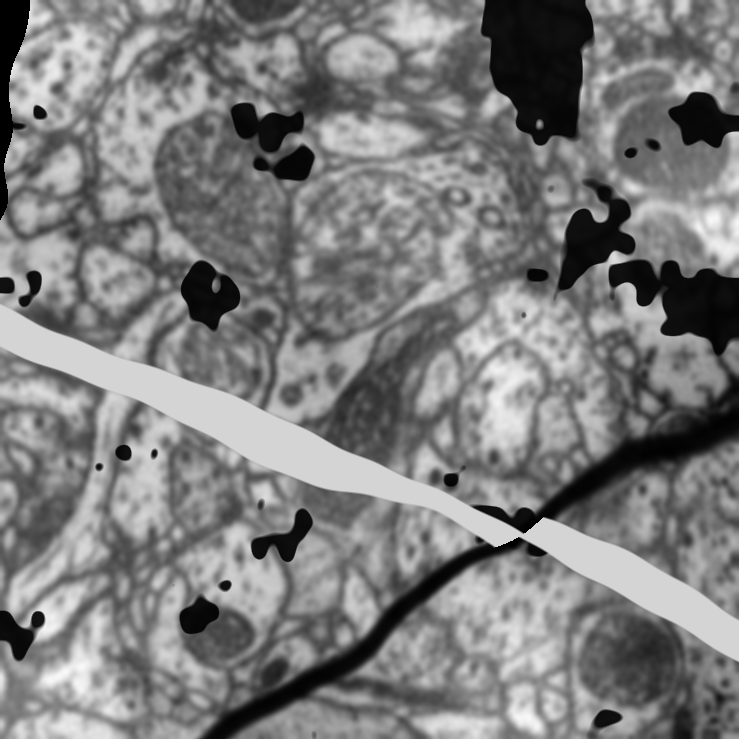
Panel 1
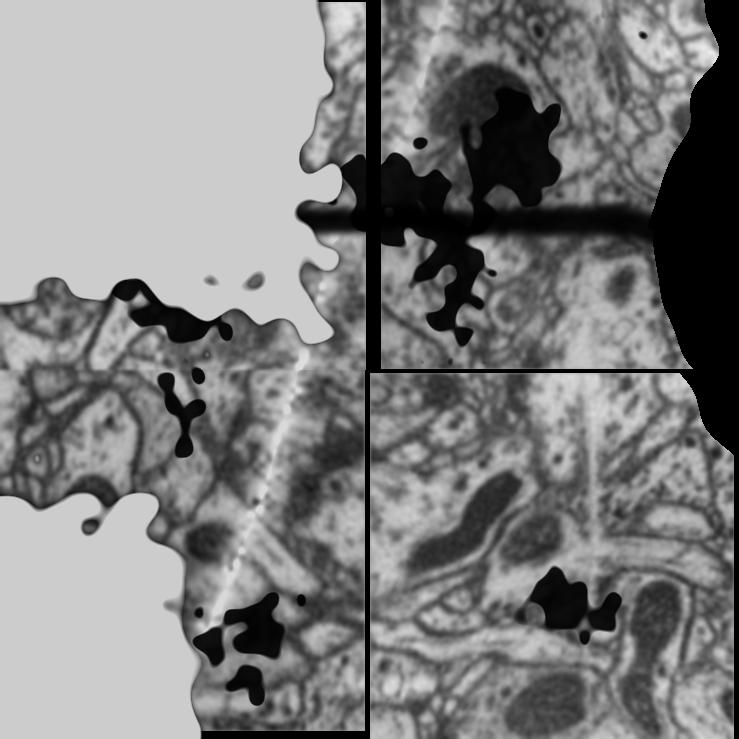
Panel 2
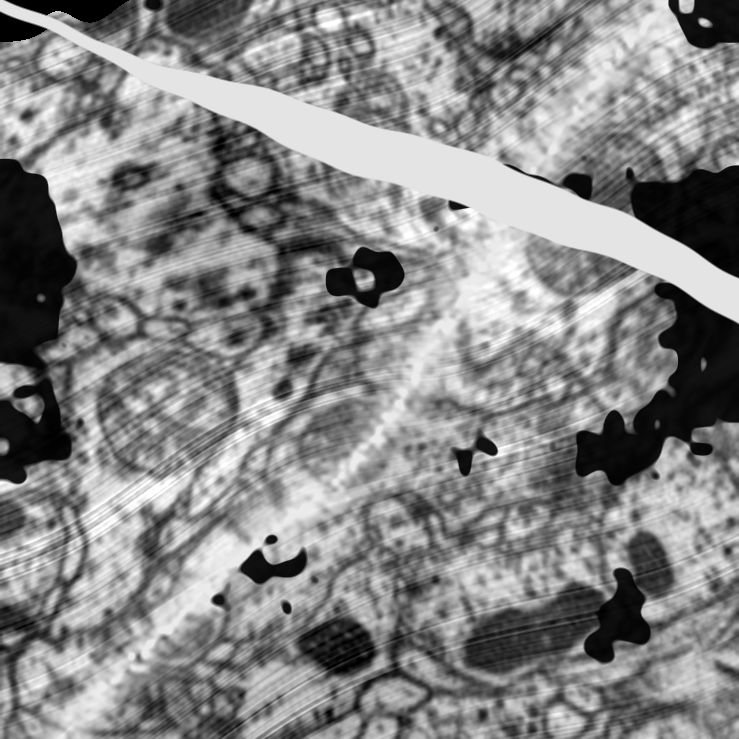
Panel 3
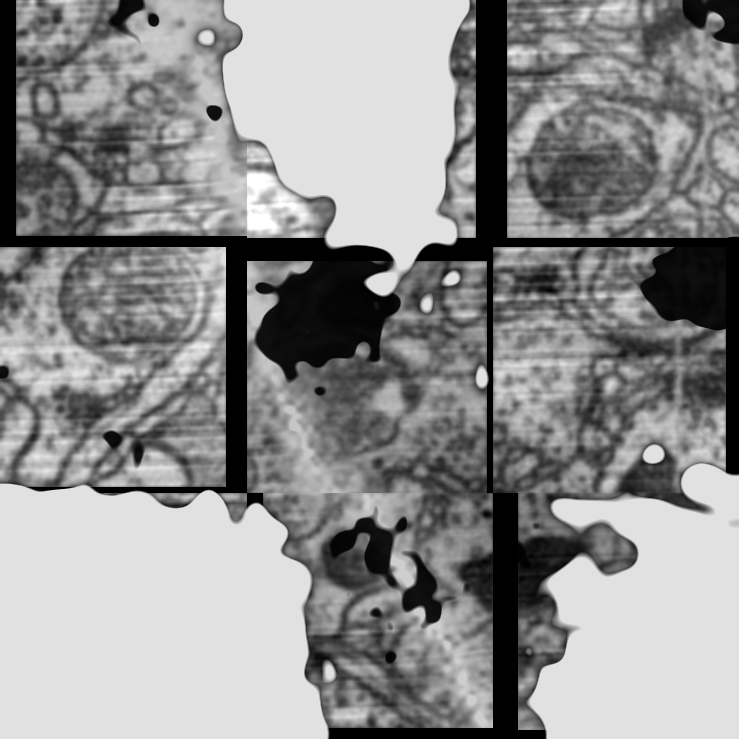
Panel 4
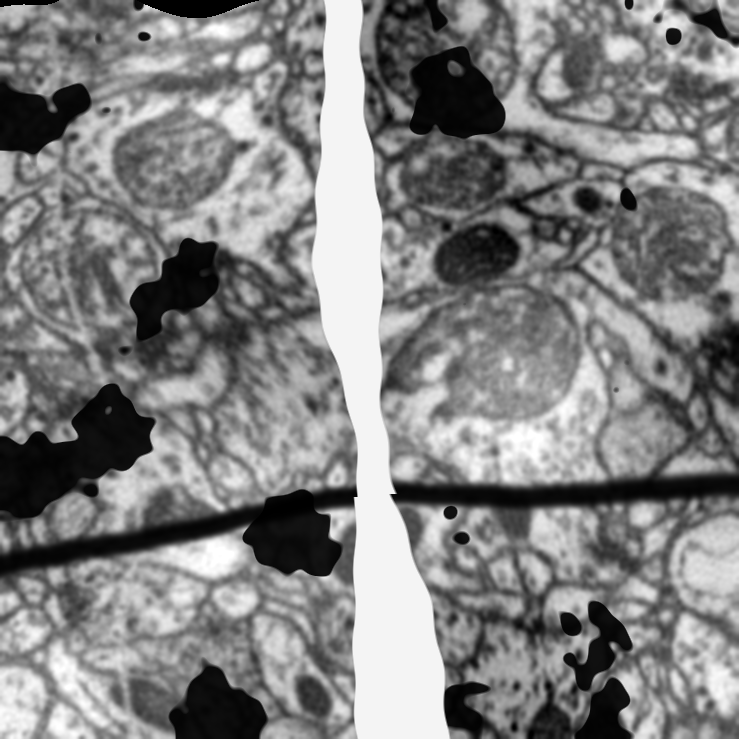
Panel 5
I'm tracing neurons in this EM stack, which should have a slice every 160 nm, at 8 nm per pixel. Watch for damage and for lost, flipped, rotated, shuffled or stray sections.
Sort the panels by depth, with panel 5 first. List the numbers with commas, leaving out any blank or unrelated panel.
5, 4, 3, 2, 1

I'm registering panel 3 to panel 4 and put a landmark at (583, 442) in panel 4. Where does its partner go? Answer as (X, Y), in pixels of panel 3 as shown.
(573, 517)

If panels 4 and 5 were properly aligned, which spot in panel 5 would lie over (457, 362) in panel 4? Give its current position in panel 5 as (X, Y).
(320, 342)

